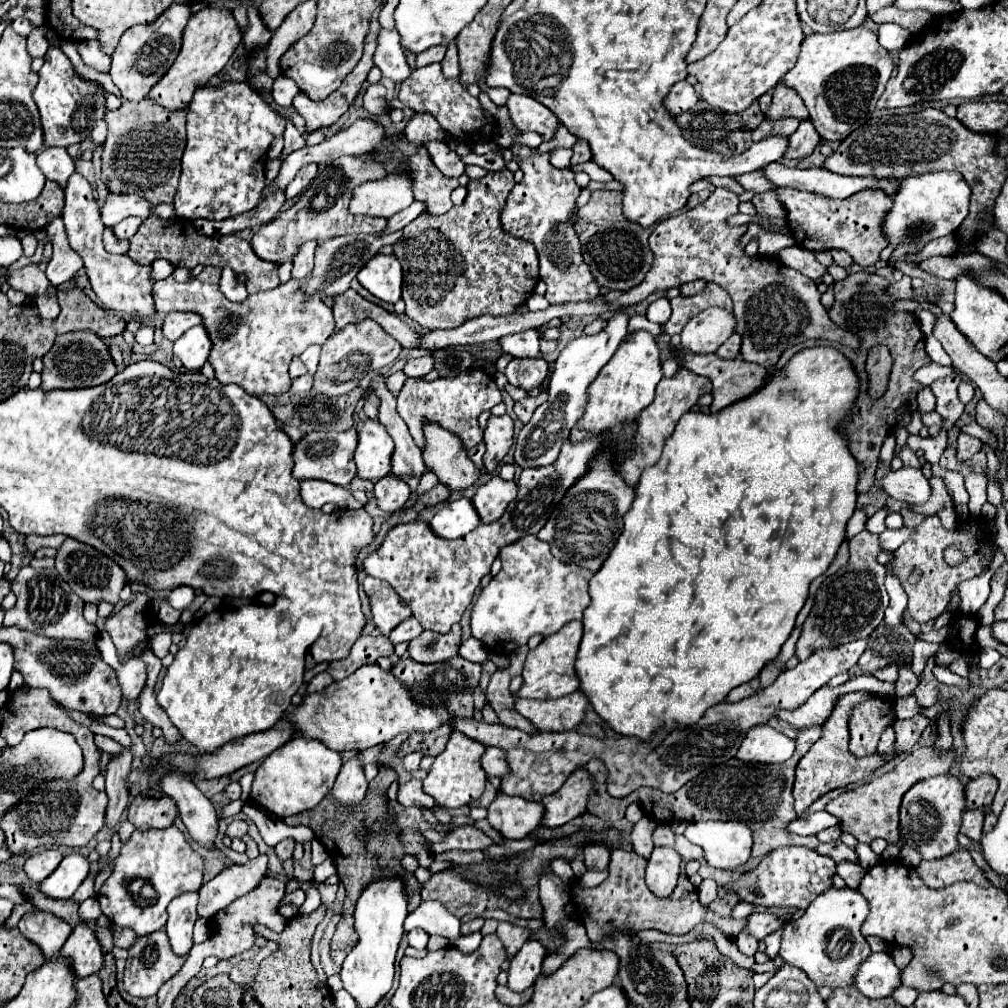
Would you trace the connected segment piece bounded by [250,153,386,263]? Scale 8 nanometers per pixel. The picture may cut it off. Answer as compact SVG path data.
M358 155L358 157L340 157L330 167L324 167L310 183L310 187L298 197L298 201L288 207L286 211L280 211L278 217L266 225L262 225L254 237L252 237L252 251L262 259L270 263L284 263L298 247L310 239L314 241L326 241L330 237L340 237L348 233L380 233L386 227L386 219L376 217L356 217L348 211L350 195L356 185L362 185L372 179L386 177L386 171L382 163L376 163L374 157Z

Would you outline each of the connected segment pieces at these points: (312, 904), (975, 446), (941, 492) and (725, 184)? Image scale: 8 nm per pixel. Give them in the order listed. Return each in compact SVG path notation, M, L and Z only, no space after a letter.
M313 880L311 881L313 884L310 886L310 888L307 891L305 891L306 899L298 909L298 912L300 913L300 915L306 916L311 914L321 904L321 898L320 898L319 892L314 884L314 881Z
M960 433L958 437L958 461L966 461L970 459L974 453L978 453L982 449L982 441L978 437Z
M932 477L932 481L930 481L930 489L932 489L932 495L930 495L930 499L928 499L924 505L918 505L918 507L908 505L914 513L918 513L918 515L926 515L926 517L928 517L928 515L936 515L936 513L938 513L940 509L944 509L944 507L954 507L952 497L948 495L948 491L946 491L942 479Z
M712 176L704 179L718 188L728 189L733 191L738 196L744 193L743 187L733 177L718 177Z

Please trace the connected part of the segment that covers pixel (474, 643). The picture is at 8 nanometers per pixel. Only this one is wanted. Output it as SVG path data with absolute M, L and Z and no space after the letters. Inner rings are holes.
M470 637L470 639L466 639L466 641L460 643L458 655L464 657L464 659L468 659L468 661L474 661L474 663L484 663L486 661L486 649L484 649L484 645L478 639L474 639L474 637Z

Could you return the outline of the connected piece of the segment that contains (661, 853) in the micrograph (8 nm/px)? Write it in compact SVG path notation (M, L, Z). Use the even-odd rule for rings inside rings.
M654 847L646 865L646 885L656 897L670 897L680 875L680 855L672 847Z

